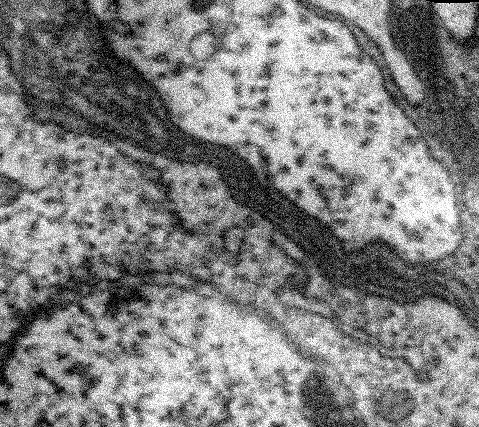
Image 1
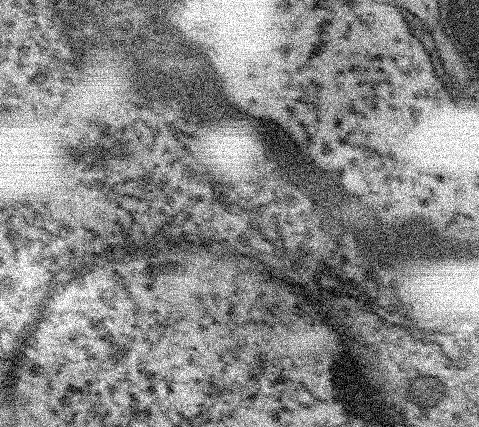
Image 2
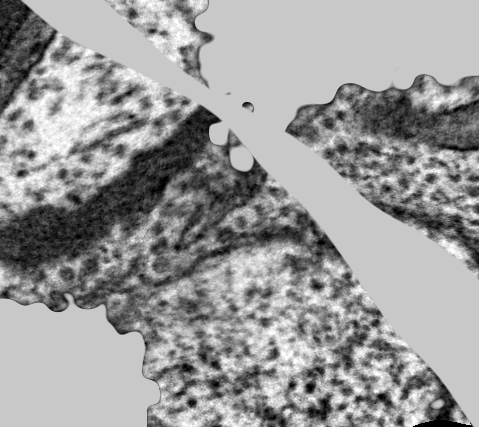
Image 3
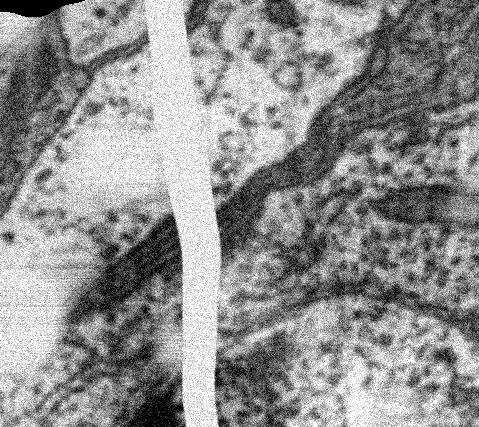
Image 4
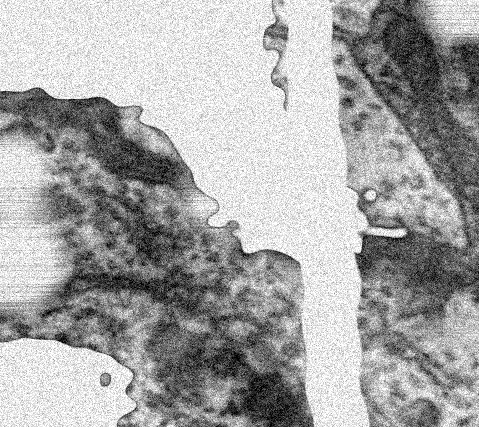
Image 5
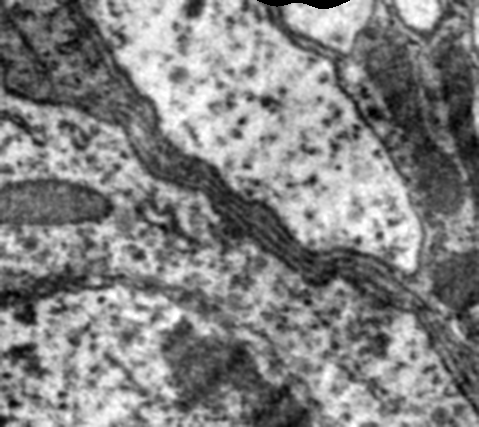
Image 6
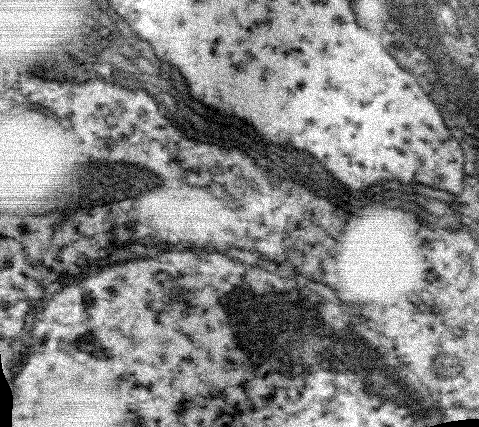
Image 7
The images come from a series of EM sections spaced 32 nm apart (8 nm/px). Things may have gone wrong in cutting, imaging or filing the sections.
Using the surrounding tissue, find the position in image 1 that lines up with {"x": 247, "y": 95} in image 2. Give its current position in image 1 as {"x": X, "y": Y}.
{"x": 202, "y": 120}

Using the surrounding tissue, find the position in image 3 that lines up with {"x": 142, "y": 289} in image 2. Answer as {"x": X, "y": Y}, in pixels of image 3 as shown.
{"x": 323, "y": 289}

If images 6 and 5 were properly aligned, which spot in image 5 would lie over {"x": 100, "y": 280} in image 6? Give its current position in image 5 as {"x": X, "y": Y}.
{"x": 85, "y": 279}

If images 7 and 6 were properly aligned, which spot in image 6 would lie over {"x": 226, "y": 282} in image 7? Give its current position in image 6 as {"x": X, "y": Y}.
{"x": 169, "y": 320}

